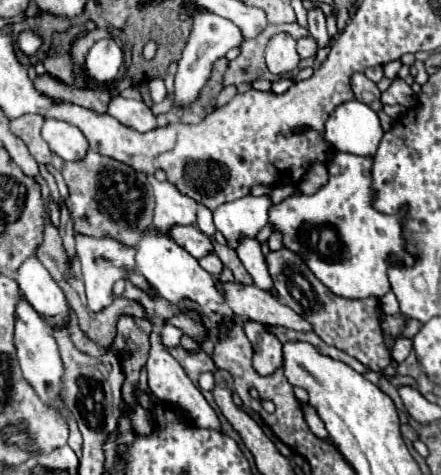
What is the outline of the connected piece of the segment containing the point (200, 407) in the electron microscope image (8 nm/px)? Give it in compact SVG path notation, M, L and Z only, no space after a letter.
M154 330L150 334L150 356L148 356L148 362L146 362L146 370L148 370L148 386L150 390L162 400L162 402L170 402L170 404L176 404L186 416L190 416L196 426L202 426L202 428L214 428L218 430L220 428L220 422L218 422L218 416L216 412L210 408L210 404L204 400L202 392L190 382L190 378L184 374L182 366L168 354L168 350L162 346L160 342L160 334Z

